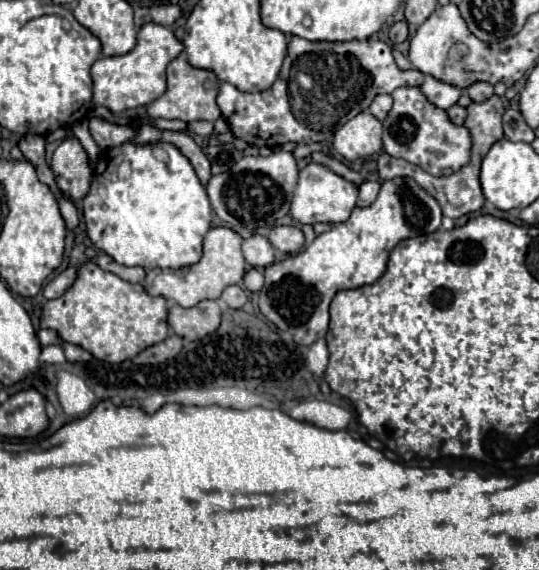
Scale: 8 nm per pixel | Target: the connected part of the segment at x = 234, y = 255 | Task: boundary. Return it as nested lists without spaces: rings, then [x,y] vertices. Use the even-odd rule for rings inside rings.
[[[211,228],[207,232],[207,248],[197,264],[183,270],[171,270],[171,268],[149,270],[143,286],[149,296],[163,296],[165,300],[173,300],[183,308],[193,308],[201,300],[217,300],[223,288],[239,284],[243,280],[245,258],[241,254],[241,242],[243,242],[241,236],[229,228]]]

